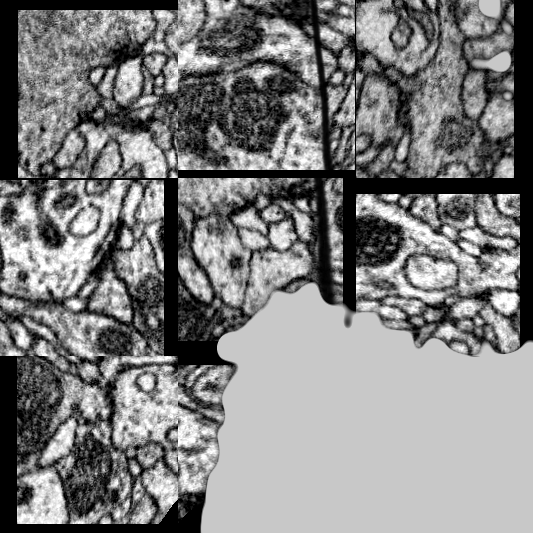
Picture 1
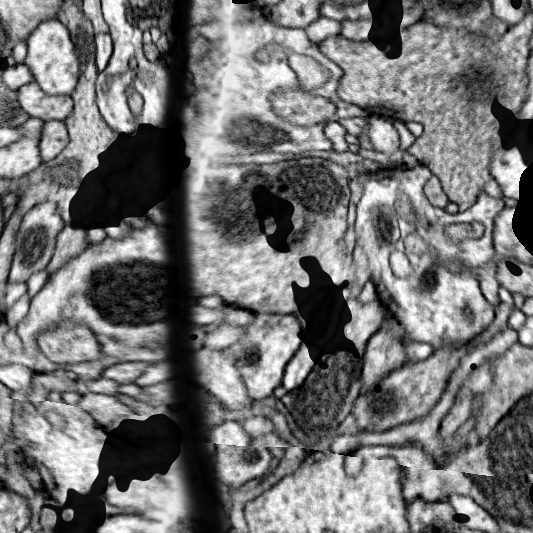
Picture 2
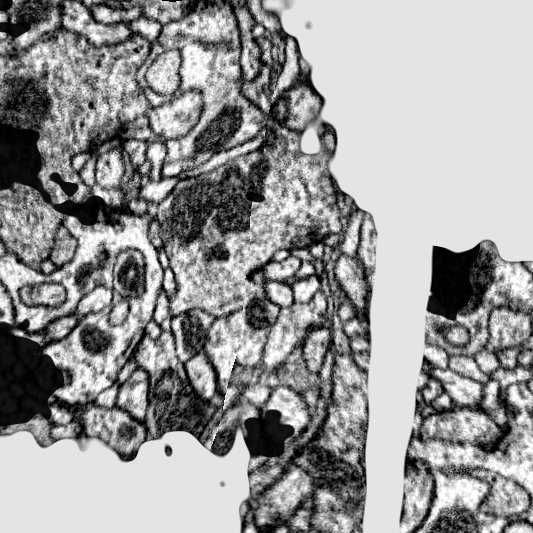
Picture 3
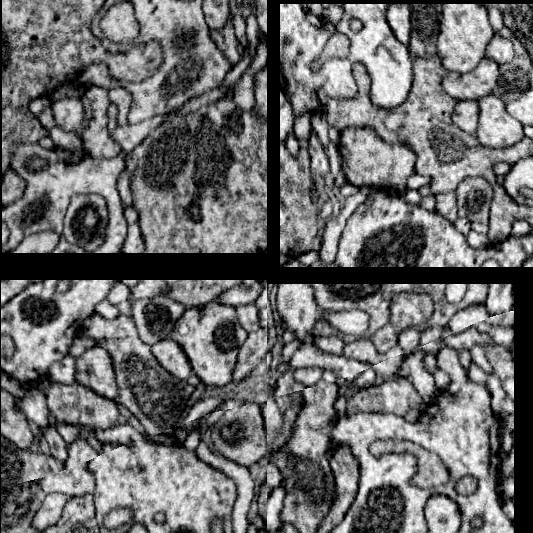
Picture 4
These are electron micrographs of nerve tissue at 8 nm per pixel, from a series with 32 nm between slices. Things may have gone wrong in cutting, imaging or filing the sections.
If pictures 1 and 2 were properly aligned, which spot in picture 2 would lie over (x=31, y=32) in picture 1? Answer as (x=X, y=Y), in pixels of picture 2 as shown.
(x=495, y=87)

